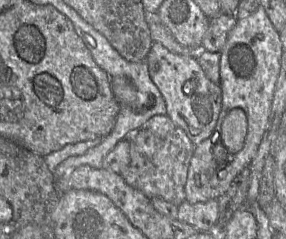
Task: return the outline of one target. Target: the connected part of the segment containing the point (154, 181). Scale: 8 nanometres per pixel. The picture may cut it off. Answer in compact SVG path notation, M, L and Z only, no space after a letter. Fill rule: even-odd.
M146 127L130 136L130 162L120 175L131 187L149 198L159 197L179 206L185 200L185 185L194 144L187 134L176 127L164 138L156 136Z

